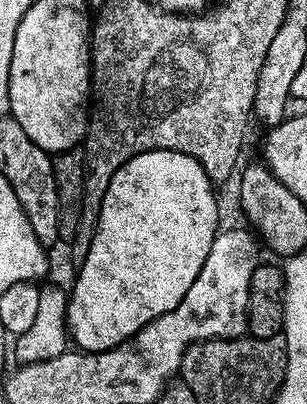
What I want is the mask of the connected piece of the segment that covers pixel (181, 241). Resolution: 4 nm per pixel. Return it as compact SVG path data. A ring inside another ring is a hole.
M166 149L138 153L133 159L126 161L126 165L118 169L118 173L114 173L110 181L110 189L106 189L106 197L102 197L100 216L94 233L94 241L90 245L90 253L86 253L83 263L79 264L77 271L80 272L76 275L76 284L72 289L70 288L70 294L67 296L67 334L79 350L105 351L111 347L117 347L131 335L138 333L151 319L162 317L162 313L170 313L170 309L174 309L178 301L186 297L186 289L190 289L190 285L194 285L194 277L202 273L202 265L206 265L206 256L210 254L210 245L214 245L214 237L218 234L216 195L212 190L214 190L212 180L208 178L206 169L202 169L202 165L198 165L194 157Z

